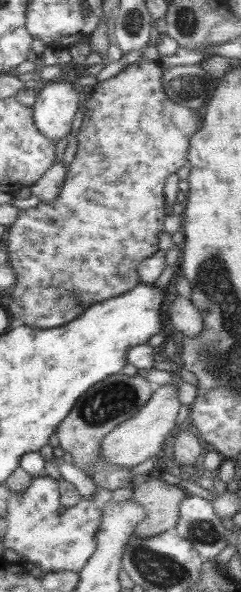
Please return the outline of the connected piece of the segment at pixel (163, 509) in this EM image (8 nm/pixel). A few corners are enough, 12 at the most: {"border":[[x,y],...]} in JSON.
{"border":[[161,478],[137,484],[130,497],[144,512],[132,533],[175,529],[182,486]]}

